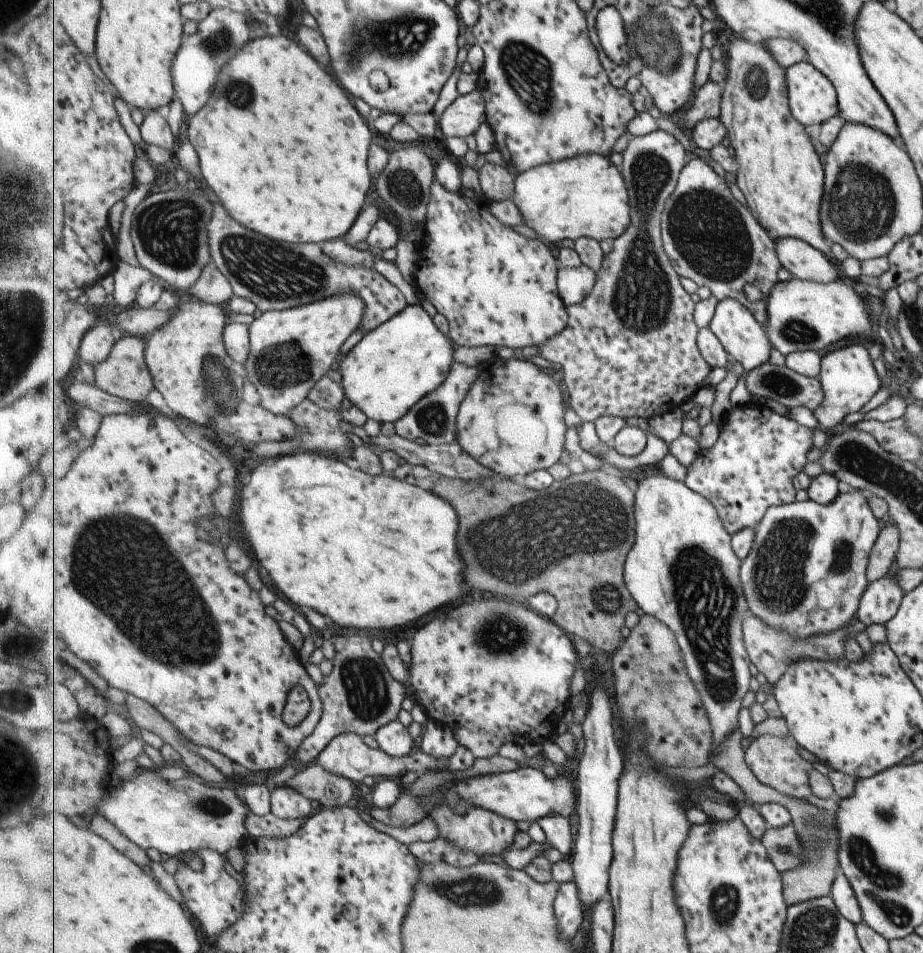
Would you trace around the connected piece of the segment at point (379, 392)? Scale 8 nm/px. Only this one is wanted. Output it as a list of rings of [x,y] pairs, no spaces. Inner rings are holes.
[[[418,285],[413,286],[417,298],[417,304],[407,306],[405,312],[401,312],[394,319],[389,320],[374,331],[368,332],[367,336],[355,339],[346,350],[345,360],[340,364],[342,384],[345,395],[352,405],[361,408],[372,420],[381,423],[396,423],[405,417],[419,400],[429,396],[447,382],[447,376],[454,371],[457,364],[453,360],[453,346],[455,342],[448,336],[442,334],[435,326],[432,317],[423,308],[424,296],[417,289]]]

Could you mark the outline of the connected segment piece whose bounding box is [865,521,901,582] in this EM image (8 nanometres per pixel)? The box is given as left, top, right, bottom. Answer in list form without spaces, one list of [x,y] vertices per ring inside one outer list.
[[[889,521],[889,526],[880,528],[874,545],[869,551],[869,564],[867,564],[867,580],[873,582],[887,574],[891,562],[896,557],[898,549],[899,527]]]

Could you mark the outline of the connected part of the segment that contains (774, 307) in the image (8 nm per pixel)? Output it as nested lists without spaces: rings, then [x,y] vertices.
[[[841,277],[830,283],[798,278],[779,281],[768,300],[767,312],[770,319],[765,328],[771,338],[771,344],[785,357],[793,352],[809,350],[824,354],[838,346],[851,344],[852,341],[870,343],[875,340],[875,312],[871,312],[871,296],[863,296],[863,292],[859,292],[859,288],[855,288],[855,284],[851,284],[847,278]]]

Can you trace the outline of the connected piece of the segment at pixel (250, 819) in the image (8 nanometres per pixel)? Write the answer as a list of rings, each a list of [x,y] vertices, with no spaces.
[[[252,811],[247,814],[246,826],[250,835],[255,837],[288,838],[302,828],[301,819],[281,819],[272,813],[259,816]]]

